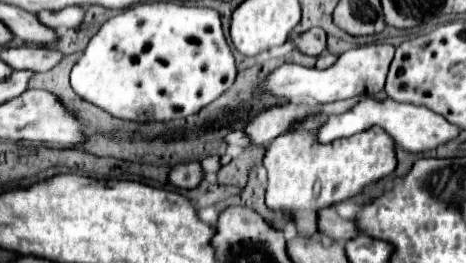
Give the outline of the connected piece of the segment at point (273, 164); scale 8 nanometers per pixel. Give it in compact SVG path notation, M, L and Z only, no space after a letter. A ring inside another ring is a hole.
M302 121L294 133L276 137L264 155L264 167L268 171L266 205L272 211L284 211L296 225L298 235L320 235L318 211L340 201L358 197L368 185L388 177L396 169L394 143L384 131L366 131L348 139L336 139L328 145L320 145L312 139L316 123Z

